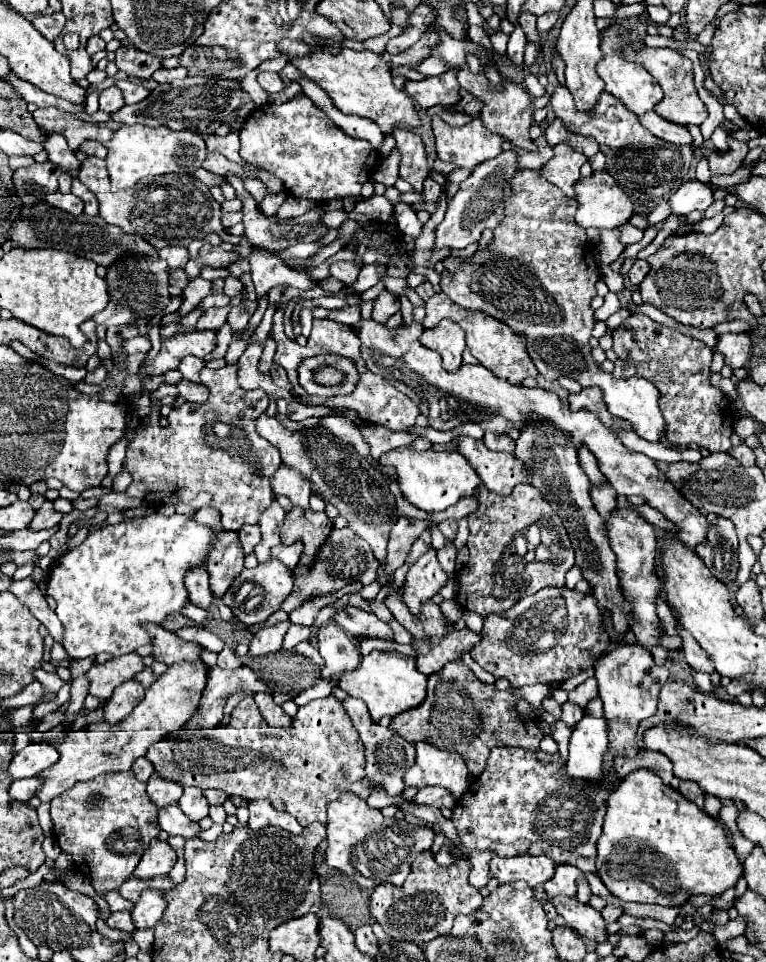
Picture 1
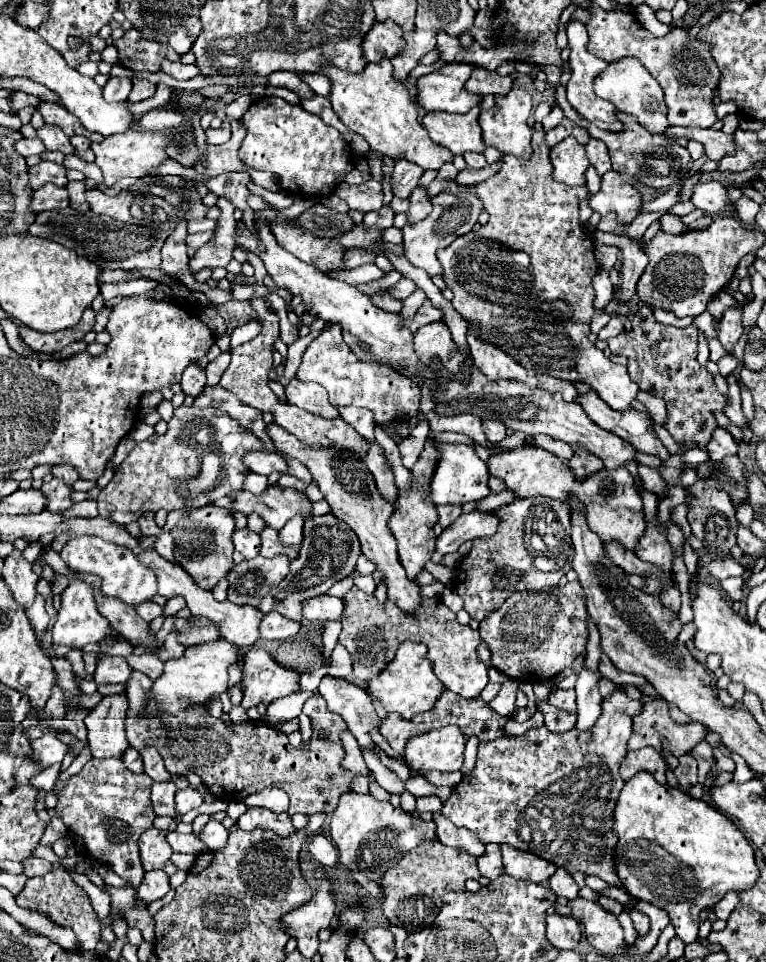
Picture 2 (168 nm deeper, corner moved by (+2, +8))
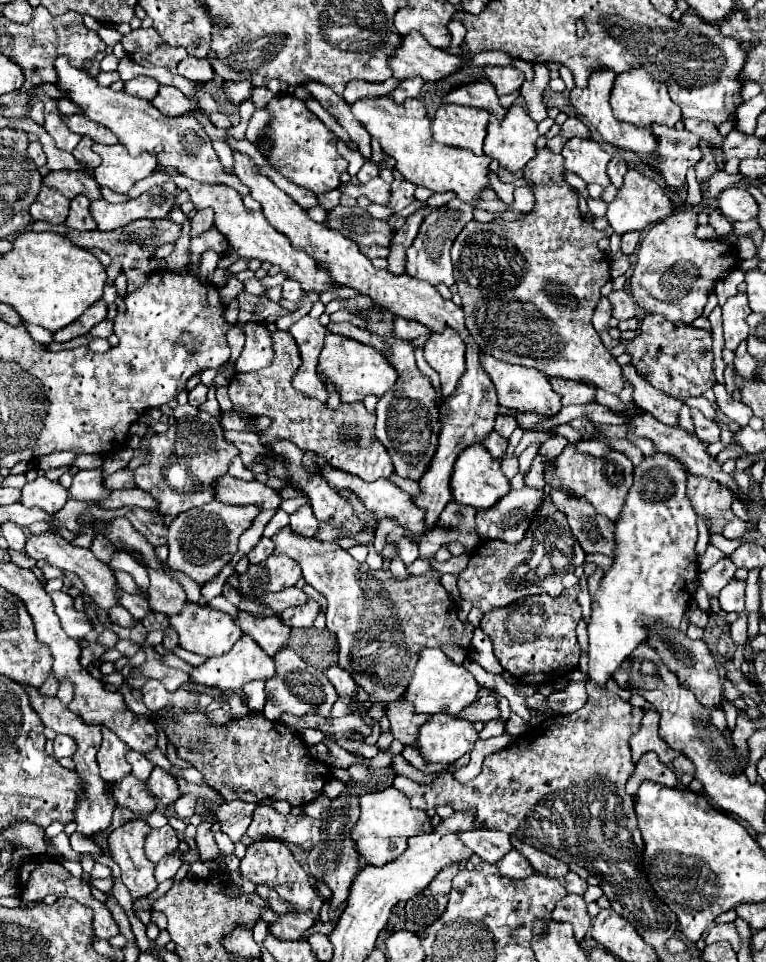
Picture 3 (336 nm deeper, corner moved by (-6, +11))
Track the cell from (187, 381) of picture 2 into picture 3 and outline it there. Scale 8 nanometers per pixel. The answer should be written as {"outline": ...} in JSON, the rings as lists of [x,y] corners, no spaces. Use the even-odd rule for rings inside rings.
{"outline":[[[199,382],[193,390],[189,390],[189,404],[191,404],[191,406],[199,406],[199,404],[203,404],[207,392],[209,392],[209,386],[205,386],[205,384]]]}

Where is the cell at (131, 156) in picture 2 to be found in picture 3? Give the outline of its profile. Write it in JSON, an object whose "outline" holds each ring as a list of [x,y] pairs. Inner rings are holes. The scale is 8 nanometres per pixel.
{"outline":[[[93,144],[93,150],[101,156],[101,164],[93,170],[97,184],[119,194],[127,194],[137,180],[153,174],[157,166],[155,154],[139,154],[133,158],[121,144]]]}

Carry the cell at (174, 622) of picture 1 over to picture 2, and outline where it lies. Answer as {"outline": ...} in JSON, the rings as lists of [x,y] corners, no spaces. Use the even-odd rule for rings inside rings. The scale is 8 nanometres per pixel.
{"outline":[[[147,601],[147,603],[139,603],[135,609],[137,609],[139,617],[145,619],[145,621],[151,621],[151,619],[159,617],[161,611],[163,611],[159,605],[155,605],[155,603],[151,603],[151,601]]]}

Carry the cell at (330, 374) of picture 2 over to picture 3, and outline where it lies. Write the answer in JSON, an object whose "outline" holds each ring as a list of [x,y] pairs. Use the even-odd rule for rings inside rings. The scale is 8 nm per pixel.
{"outline":[[[329,332],[325,338],[325,346],[321,350],[317,370],[321,370],[321,374],[329,382],[337,384],[339,398],[343,404],[353,404],[353,402],[365,400],[369,394],[381,398],[387,390],[393,390],[393,386],[397,384],[397,370],[393,370],[393,366],[389,366],[389,360],[385,358],[385,354],[381,354],[379,350],[375,350],[367,344],[361,344],[353,338],[333,334],[333,332]]]}

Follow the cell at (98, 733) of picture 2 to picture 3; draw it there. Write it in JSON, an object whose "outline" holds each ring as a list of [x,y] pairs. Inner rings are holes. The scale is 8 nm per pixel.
{"outline":[[[101,726],[103,732],[103,742],[97,752],[97,764],[99,764],[99,774],[101,778],[109,782],[119,782],[127,772],[131,772],[131,766],[125,762],[125,754],[129,752],[129,746],[113,734],[107,726]]]}

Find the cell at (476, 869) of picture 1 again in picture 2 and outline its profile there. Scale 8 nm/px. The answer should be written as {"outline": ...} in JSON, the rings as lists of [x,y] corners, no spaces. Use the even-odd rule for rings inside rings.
{"outline":[[[487,845],[485,857],[479,859],[479,871],[487,879],[497,879],[499,875],[503,875],[503,861],[501,861],[499,845]]]}

